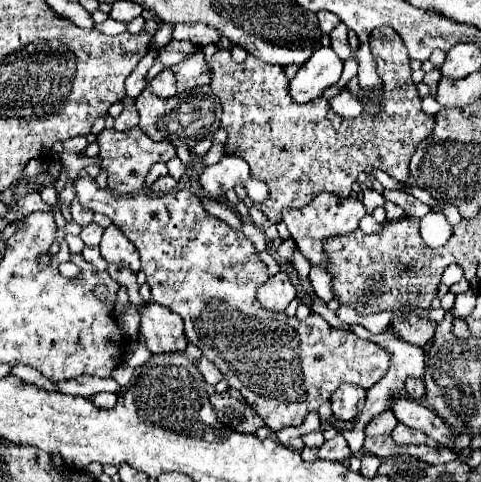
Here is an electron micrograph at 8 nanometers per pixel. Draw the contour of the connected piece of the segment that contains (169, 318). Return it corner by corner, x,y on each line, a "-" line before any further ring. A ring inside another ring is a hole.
159,303
141,309
141,333
151,353
181,353
187,347
181,317

